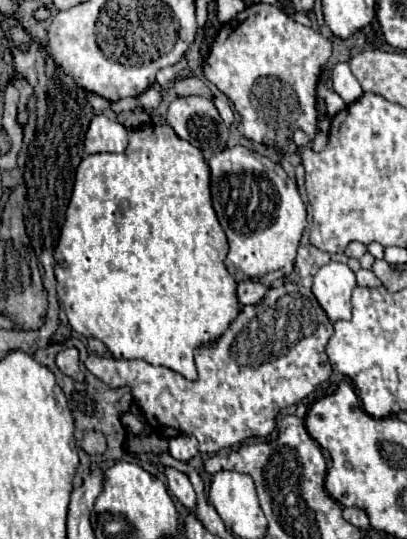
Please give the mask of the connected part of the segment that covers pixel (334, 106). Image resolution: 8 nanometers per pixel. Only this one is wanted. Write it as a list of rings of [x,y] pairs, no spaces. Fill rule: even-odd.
[[[320,80],[320,84],[318,84],[318,98],[326,100],[326,110],[328,110],[330,116],[336,116],[340,110],[346,108],[346,102],[334,90],[326,88],[324,80]]]

